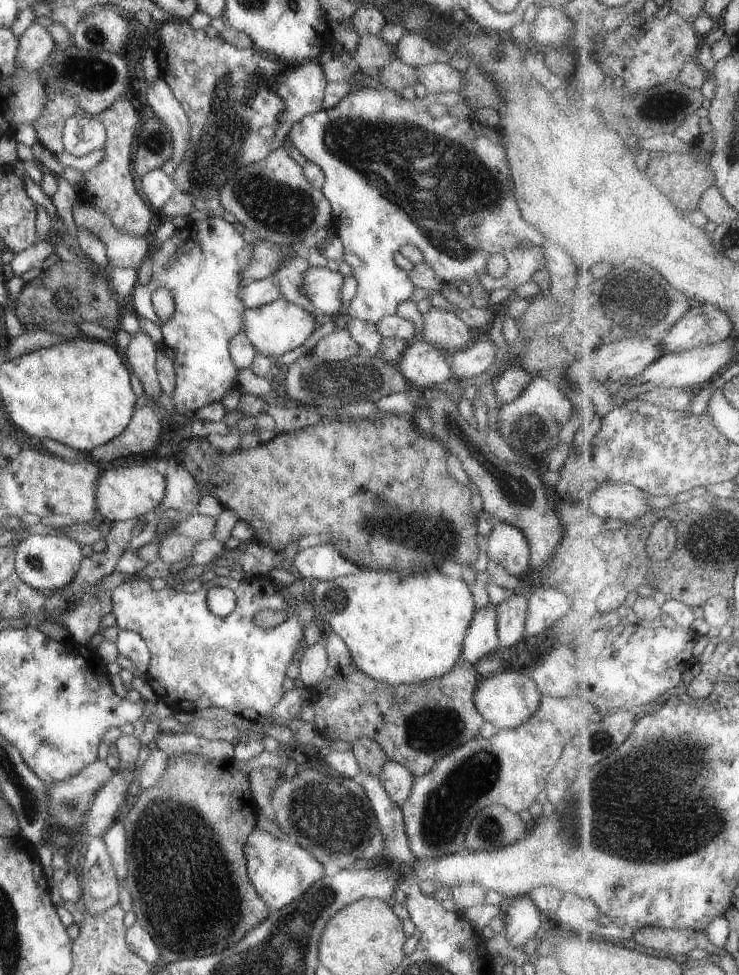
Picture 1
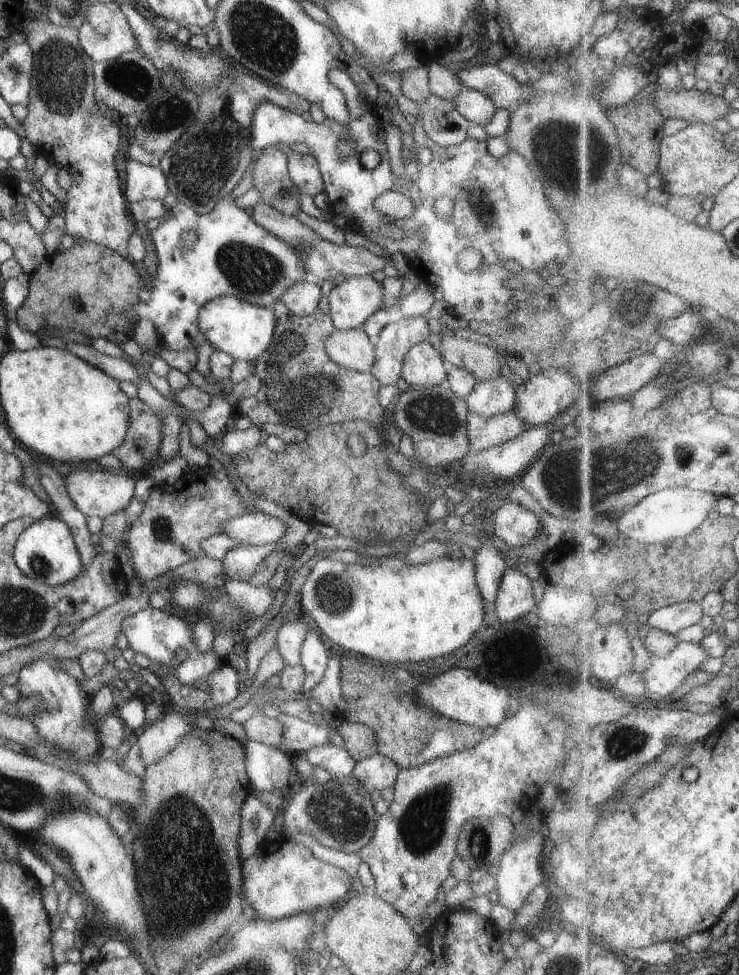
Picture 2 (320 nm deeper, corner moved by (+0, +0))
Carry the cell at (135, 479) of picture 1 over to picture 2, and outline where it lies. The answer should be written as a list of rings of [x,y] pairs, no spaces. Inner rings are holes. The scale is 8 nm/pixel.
[[[83,468],[69,472],[67,476],[62,477],[62,481],[66,495],[79,512],[85,516],[95,515],[102,519],[108,514],[113,514],[124,508],[133,494],[135,484],[135,481],[128,478],[127,475],[125,476],[121,470],[93,470],[93,472],[89,472]]]

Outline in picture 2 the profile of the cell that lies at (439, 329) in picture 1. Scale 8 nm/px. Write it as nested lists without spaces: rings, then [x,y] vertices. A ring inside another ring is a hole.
[[[440,337],[438,351],[445,368],[465,369],[476,382],[497,378],[499,364],[494,348],[461,337]]]

